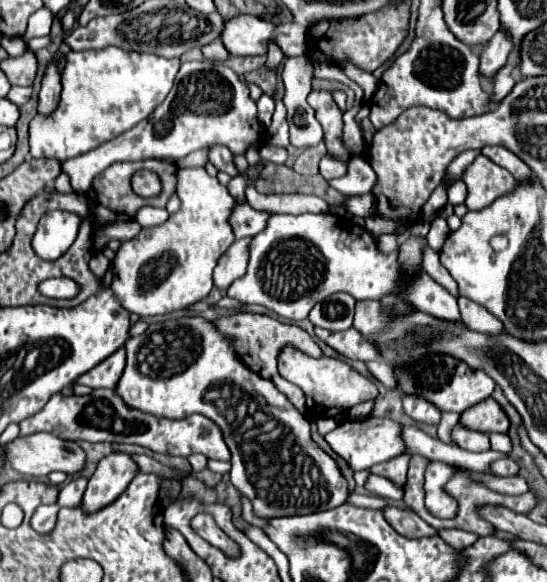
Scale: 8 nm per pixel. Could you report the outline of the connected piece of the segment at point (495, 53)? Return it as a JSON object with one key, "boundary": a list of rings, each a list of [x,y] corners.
{"boundary":[[[499,29],[481,51],[481,67],[479,67],[481,75],[493,77],[505,65],[511,49],[513,49],[511,33],[505,33],[505,29]]]}

